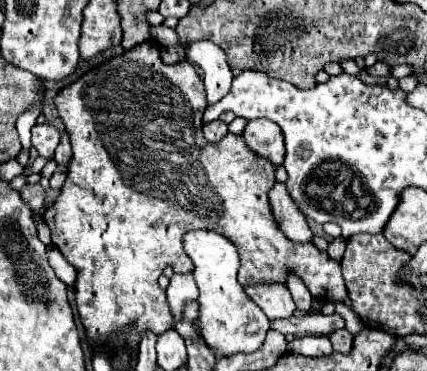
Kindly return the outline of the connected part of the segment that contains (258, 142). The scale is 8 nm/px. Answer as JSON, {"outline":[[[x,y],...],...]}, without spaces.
{"outline":[[[256,118],[248,120],[244,132],[246,146],[260,158],[266,158],[274,166],[280,166],[284,162],[284,134],[280,126],[268,118]]]}

